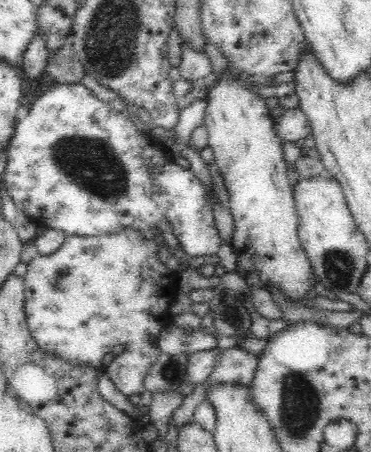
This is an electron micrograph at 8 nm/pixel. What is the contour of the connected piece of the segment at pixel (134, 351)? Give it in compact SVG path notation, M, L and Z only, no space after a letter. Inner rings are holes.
M121 228L114 234L100 236L67 235L57 252L33 258L23 276L26 324L38 347L43 351L53 351L69 363L91 365L97 372L104 369L127 398L133 394L141 395L146 390L144 374L160 353L155 340L158 340L165 324L172 321L174 312L171 307L179 296L175 265L161 264L157 257L159 239L148 238L144 233L133 228ZM117 344L123 344L125 350L111 355L111 349Z

